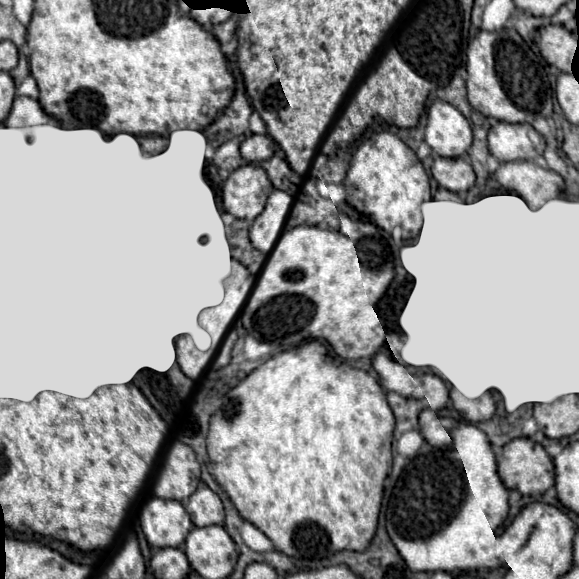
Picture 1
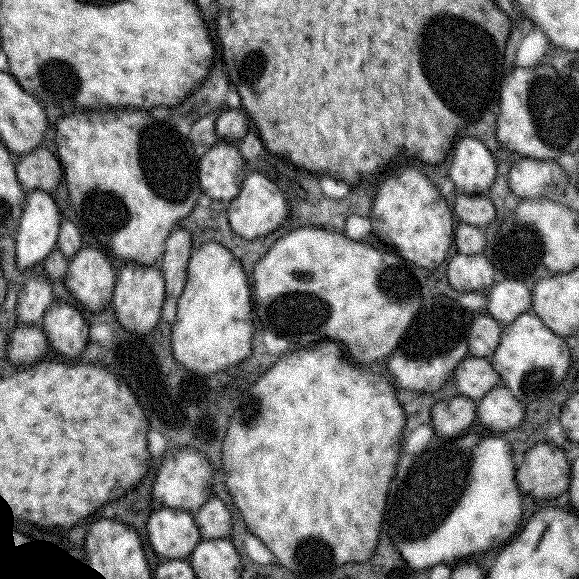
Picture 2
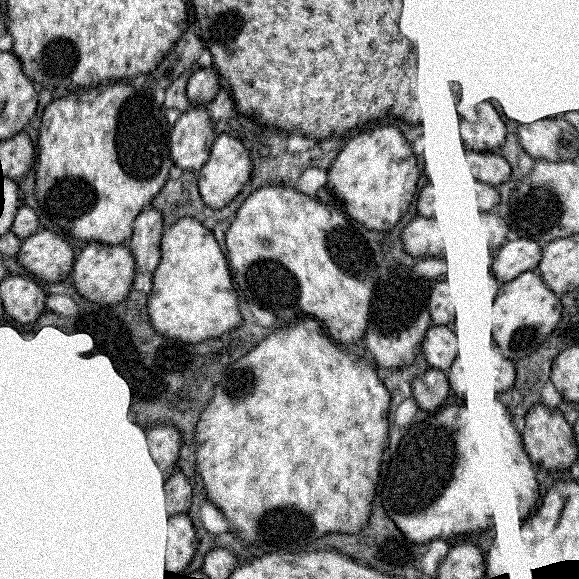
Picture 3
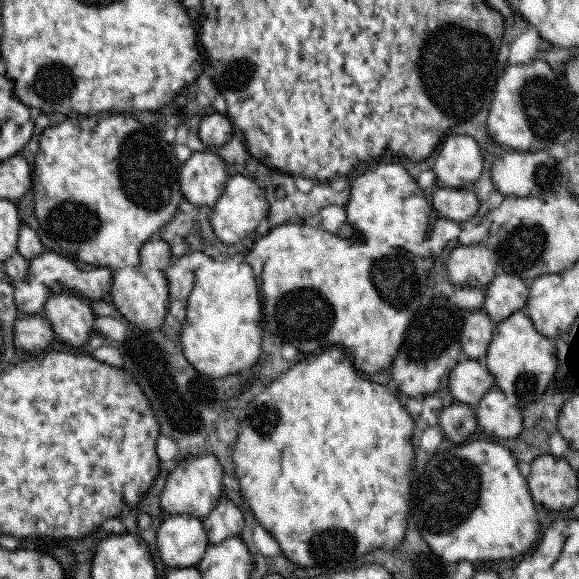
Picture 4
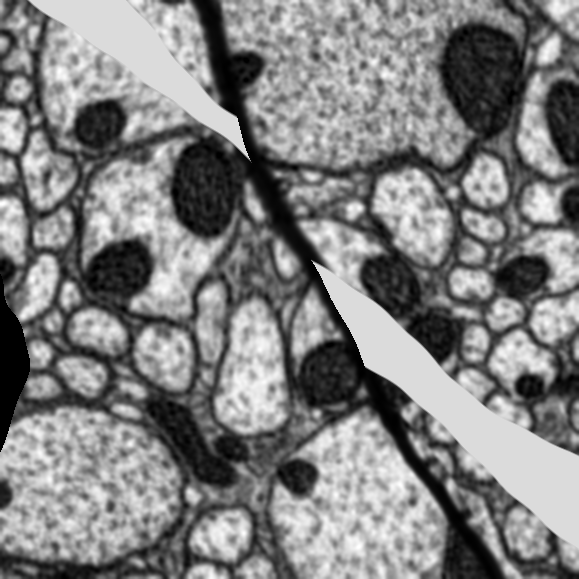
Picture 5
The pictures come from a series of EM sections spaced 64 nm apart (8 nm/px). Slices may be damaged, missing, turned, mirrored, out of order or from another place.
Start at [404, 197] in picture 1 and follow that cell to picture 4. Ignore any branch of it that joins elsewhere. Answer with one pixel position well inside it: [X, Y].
[389, 208]

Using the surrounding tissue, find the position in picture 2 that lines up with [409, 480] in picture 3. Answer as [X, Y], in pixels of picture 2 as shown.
[414, 509]

